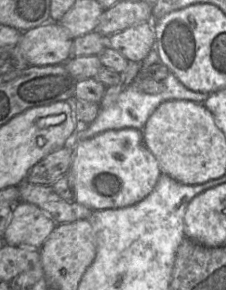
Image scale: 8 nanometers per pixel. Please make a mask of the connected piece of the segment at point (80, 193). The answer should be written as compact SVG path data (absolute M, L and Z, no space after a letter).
M137 128L106 130L70 146L73 147L73 160L68 178L74 200L90 209L133 205L152 192L161 175L155 156L145 144L143 130Z

